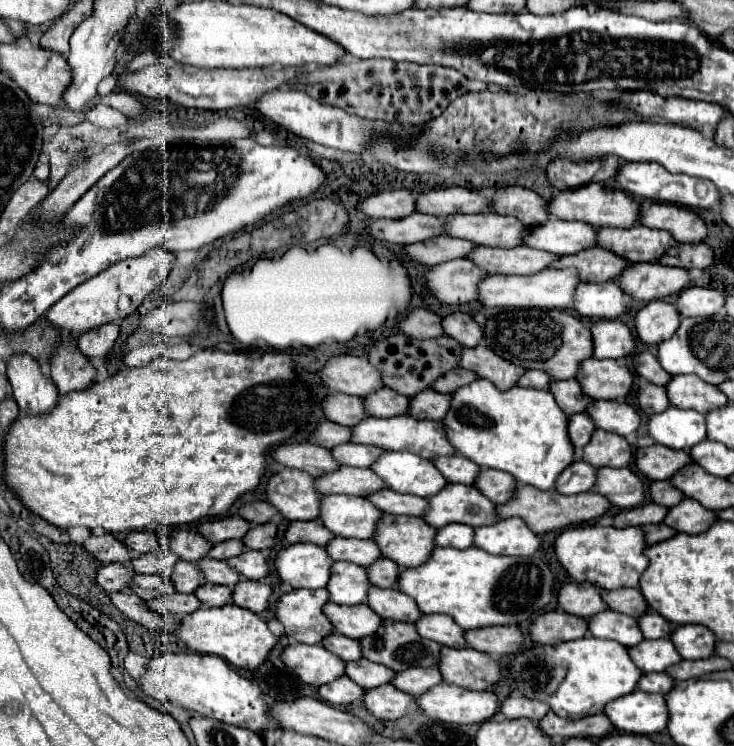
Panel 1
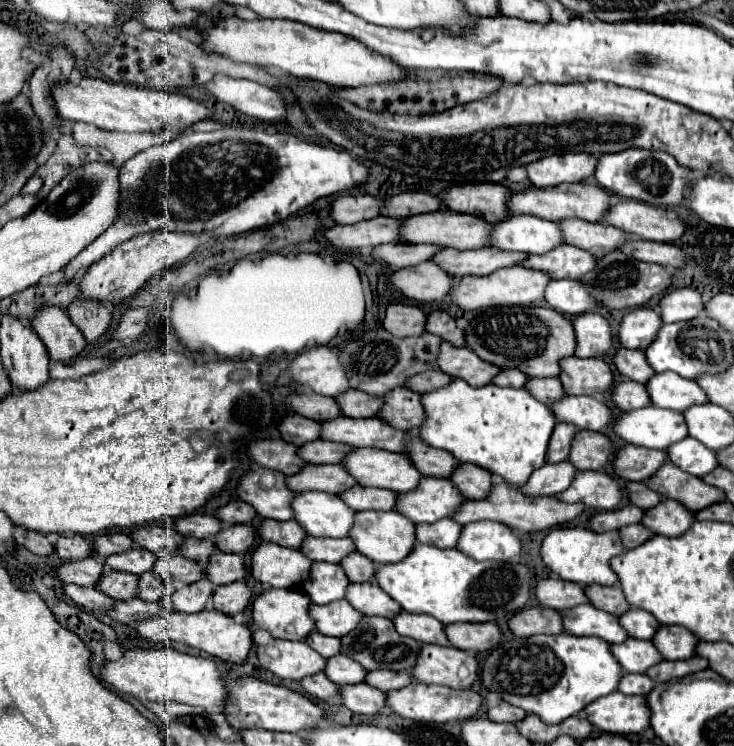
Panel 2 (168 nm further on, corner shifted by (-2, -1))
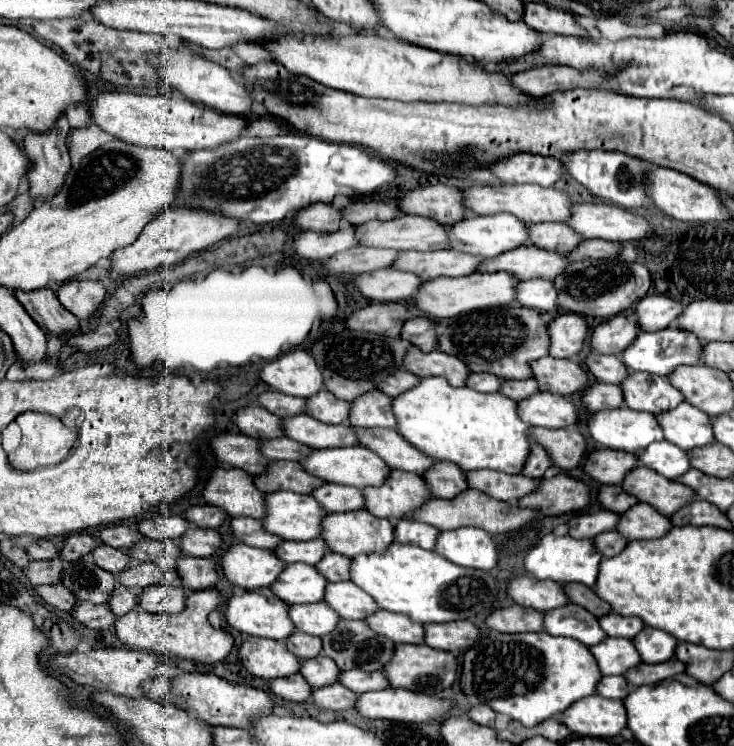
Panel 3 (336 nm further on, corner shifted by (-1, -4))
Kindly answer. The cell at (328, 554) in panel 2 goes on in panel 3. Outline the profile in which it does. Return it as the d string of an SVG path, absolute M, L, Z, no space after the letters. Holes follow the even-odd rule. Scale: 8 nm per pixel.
M320 538L306 540L306 542L280 542L276 548L272 548L272 554L278 556L282 562L304 562L304 564L316 564L326 554L326 544Z

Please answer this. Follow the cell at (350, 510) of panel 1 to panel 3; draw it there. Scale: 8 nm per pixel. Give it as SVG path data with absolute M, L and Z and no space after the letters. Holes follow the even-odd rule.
M272 492L264 496L266 514L262 528L282 540L312 540L320 536L320 522L326 516L310 496L294 492Z

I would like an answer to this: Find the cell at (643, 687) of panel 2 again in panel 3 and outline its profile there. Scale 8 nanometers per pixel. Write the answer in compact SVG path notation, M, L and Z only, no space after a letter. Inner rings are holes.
M602 676L596 684L596 694L612 700L622 700L630 692L628 682L622 676Z

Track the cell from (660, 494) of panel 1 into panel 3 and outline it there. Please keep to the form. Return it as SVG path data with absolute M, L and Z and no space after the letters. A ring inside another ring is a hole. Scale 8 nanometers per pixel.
M600 486L598 488L598 502L604 510L622 514L630 506L636 504L636 498L630 498L620 486Z

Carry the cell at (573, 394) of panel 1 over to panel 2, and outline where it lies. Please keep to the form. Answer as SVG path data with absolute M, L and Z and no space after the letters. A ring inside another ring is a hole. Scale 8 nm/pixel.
M549 377L549 379L531 379L531 383L527 383L525 389L531 391L531 395L535 395L539 401L543 401L547 405L553 405L559 399L567 397L561 381L553 379L553 377Z

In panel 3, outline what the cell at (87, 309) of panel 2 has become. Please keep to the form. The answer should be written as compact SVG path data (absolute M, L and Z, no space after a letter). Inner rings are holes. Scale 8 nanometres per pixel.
M70 280L60 284L56 296L66 310L76 318L86 320L100 308L106 288L100 280Z

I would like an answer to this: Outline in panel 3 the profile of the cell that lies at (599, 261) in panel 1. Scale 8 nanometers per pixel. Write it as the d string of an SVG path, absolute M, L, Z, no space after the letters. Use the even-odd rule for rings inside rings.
M518 246L496 258L490 258L478 266L478 272L498 272L504 270L518 280L554 280L566 268L568 258L558 252L540 250L536 246Z

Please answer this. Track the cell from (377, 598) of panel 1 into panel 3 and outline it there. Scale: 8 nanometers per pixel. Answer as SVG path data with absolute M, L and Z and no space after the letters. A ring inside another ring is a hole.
M352 582L328 584L324 602L344 620L364 620L372 610L378 610L378 606L374 606L374 598L366 596L364 590L358 590Z

